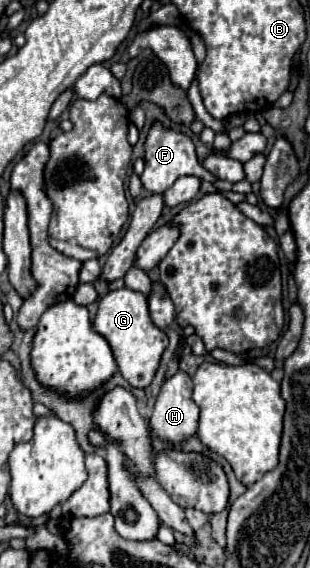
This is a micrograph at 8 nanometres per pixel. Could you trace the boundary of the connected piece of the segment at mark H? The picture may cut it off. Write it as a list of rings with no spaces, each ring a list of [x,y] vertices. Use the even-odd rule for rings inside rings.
[[[176,372],[162,384],[150,418],[150,430],[174,446],[196,434],[198,406],[192,400],[192,378],[186,372]]]

